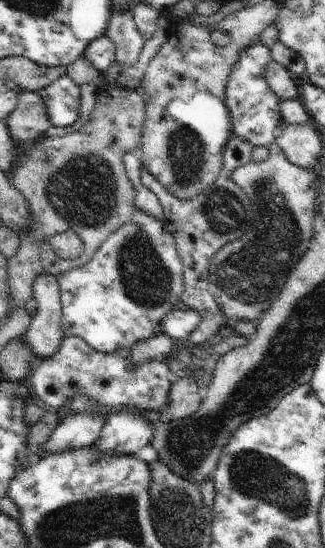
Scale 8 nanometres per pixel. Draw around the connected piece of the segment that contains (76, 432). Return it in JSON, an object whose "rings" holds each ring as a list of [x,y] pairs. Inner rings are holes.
{"rings":[[[73,414],[58,424],[49,440],[40,446],[36,456],[93,445],[99,438],[105,422],[106,418],[103,415]]]}

